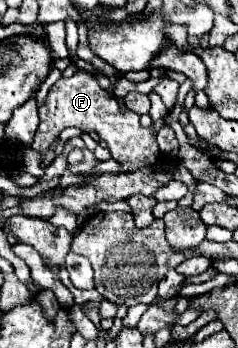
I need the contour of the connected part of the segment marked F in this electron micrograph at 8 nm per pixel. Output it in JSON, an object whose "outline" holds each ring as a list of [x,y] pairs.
{"outline":[[[78,71],[68,79],[58,79],[54,87],[48,91],[48,97],[44,105],[40,107],[40,127],[36,131],[36,139],[32,143],[32,149],[44,153],[42,165],[48,165],[56,155],[50,149],[50,143],[54,137],[62,133],[66,127],[78,127],[82,131],[96,131],[102,141],[106,141],[112,159],[120,161],[122,171],[136,171],[146,165],[160,163],[160,149],[156,143],[156,137],[152,129],[144,129],[140,125],[140,117],[130,109],[120,109],[116,97],[108,95],[92,75]]]}

